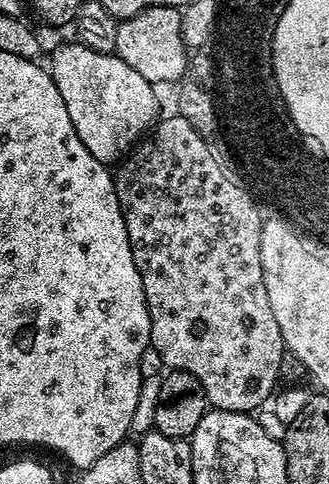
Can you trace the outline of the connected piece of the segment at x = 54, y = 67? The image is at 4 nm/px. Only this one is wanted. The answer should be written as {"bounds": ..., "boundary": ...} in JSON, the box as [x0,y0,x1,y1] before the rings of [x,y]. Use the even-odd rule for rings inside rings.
{"bounds":[48,42,160,165],"boundary":[[[81,42],[73,43],[64,44],[53,52],[48,69],[58,92],[62,95],[66,110],[69,111],[78,138],[101,164],[111,165],[115,163],[114,160],[119,161],[121,156],[125,155],[159,119],[160,100],[157,94],[159,91],[148,79],[143,78],[138,70],[122,62],[120,56],[99,53]]]}

